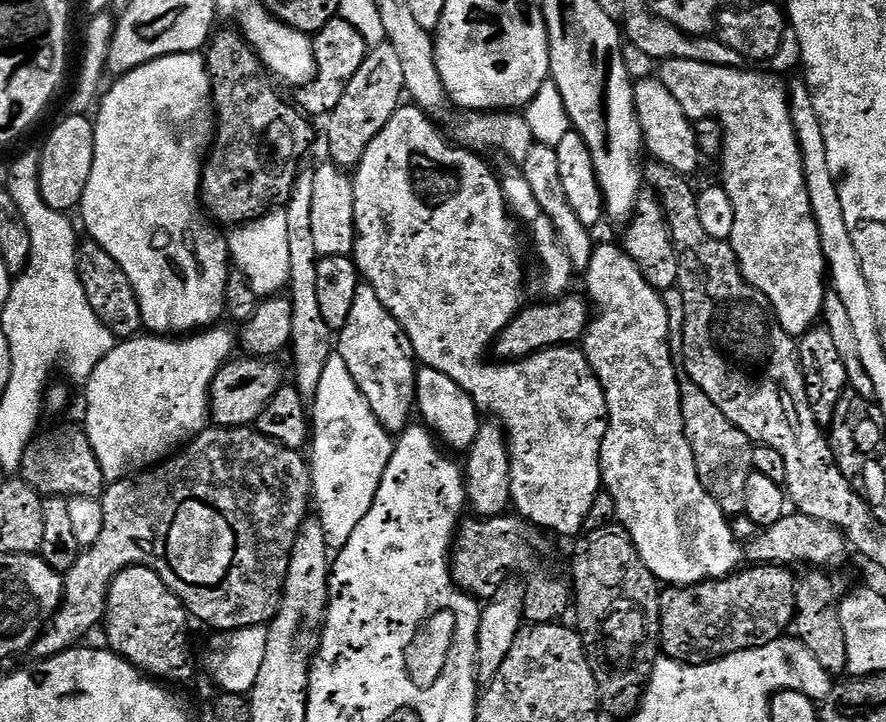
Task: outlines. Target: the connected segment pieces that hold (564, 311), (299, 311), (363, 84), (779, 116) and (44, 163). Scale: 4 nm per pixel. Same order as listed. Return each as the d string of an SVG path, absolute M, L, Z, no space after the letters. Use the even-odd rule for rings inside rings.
M565 294L544 302L548 304L536 304L533 308L521 307L520 313L497 334L494 345L495 359L500 362L524 360L527 356L533 356L547 348L579 345L590 323L590 304L583 295L572 295Z
M301 171L294 182L294 190L283 209L286 214L286 231L290 245L290 278L286 289L294 310L294 330L292 331L292 372L296 375L294 386L301 396L311 398L316 395L318 382L322 378L326 358L334 355L334 330L326 326L322 319L322 305L318 303L318 266L314 250L314 233L311 226L311 208L314 198L314 171Z
M388 43L369 47L362 66L358 66L358 74L350 78L346 86L346 94L342 94L338 106L326 117L328 123L328 156L331 163L345 170L354 170L362 162L362 154L366 154L366 146L382 134L382 126L394 118L401 108L406 93L404 83L406 77L402 71L402 61L398 58L394 46Z
M665 60L659 65L658 78L666 90L674 94L678 106L682 106L689 120L695 122L713 116L724 128L728 164L722 165L720 172L728 179L722 186L726 194L730 194L730 202L734 202L734 234L730 243L736 261L745 282L766 294L782 330L793 338L799 338L817 327L821 319L828 263L824 260L818 226L812 217L802 154L788 109L787 87L783 83L780 85L772 76L763 76L760 73L763 71L748 71L747 67L727 68L689 60Z
M68 114L52 128L52 133L44 140L44 149L39 149L40 177L38 186L42 190L42 202L50 210L68 214L79 209L86 194L86 182L90 182L90 170L94 170L94 146L96 145L96 125L87 115Z

